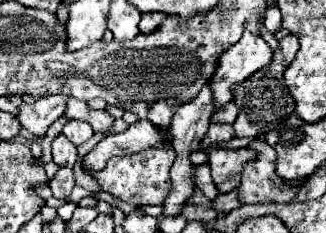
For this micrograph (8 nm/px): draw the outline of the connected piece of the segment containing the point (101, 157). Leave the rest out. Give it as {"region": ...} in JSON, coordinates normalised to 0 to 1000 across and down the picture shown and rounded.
{"region":[[[426,515],[426,524],[402,532],[383,567],[316,592],[258,674],[252,721],[267,730],[267,747],[304,738],[322,721],[328,687],[347,678],[353,661],[420,661],[463,627],[500,627],[506,584],[512,584],[512,567],[494,567],[488,549],[469,549],[469,532]]]}

